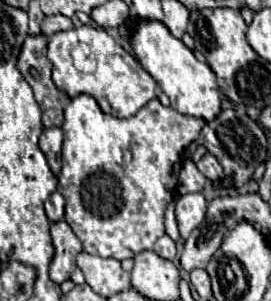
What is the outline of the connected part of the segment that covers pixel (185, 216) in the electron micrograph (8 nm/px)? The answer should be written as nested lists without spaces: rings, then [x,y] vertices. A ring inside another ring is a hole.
[[[182,194],[176,202],[176,222],[180,228],[180,236],[186,240],[190,232],[204,220],[206,216],[206,198],[202,194]]]

